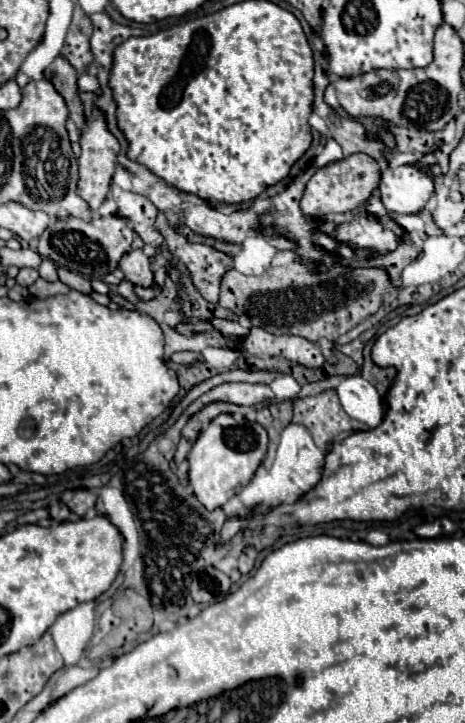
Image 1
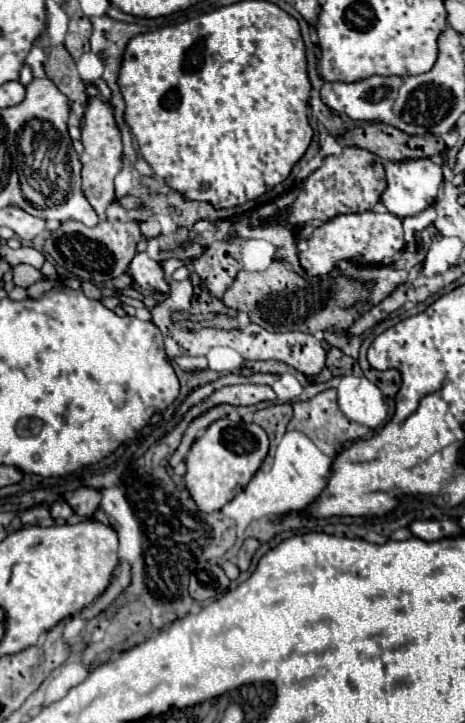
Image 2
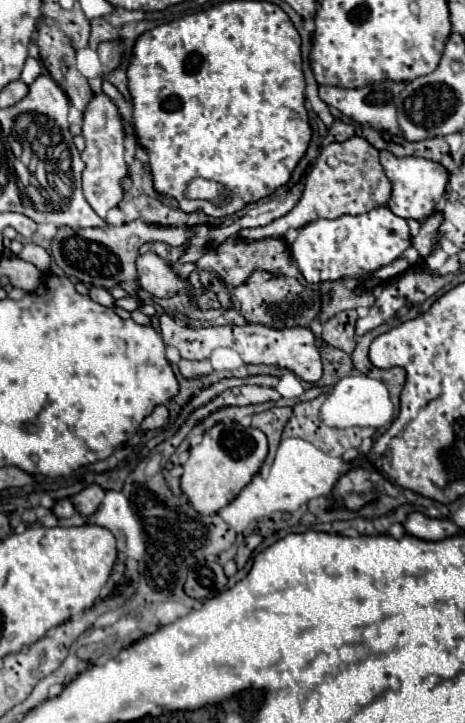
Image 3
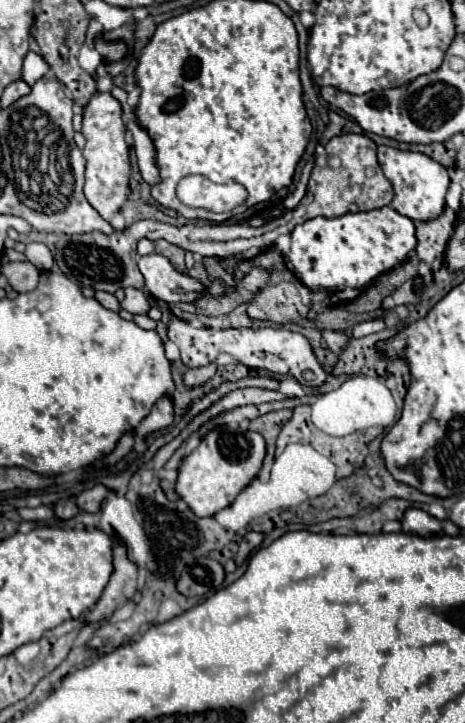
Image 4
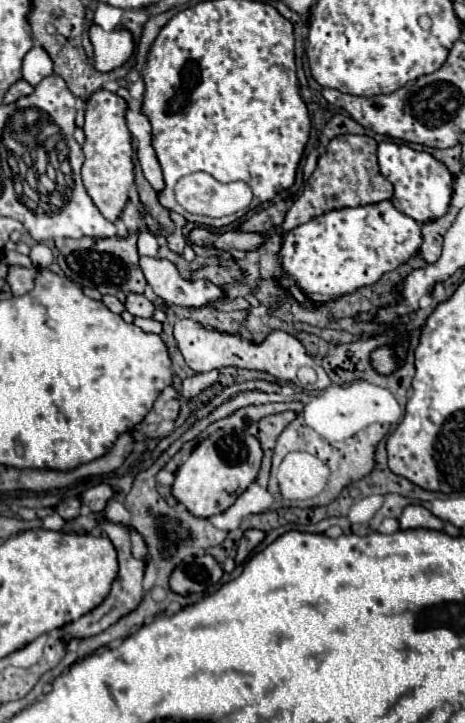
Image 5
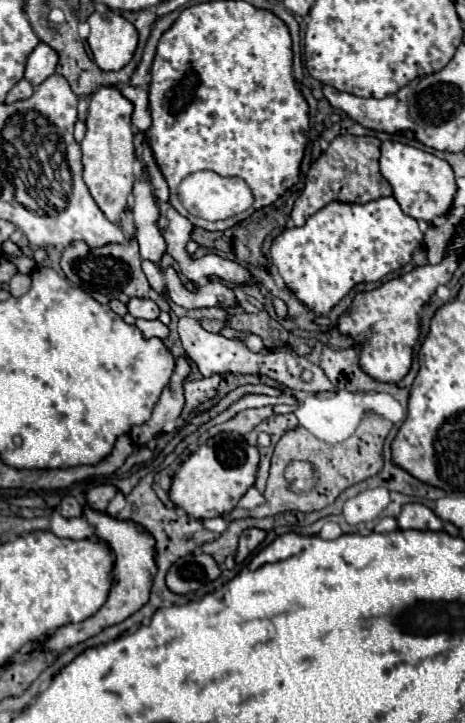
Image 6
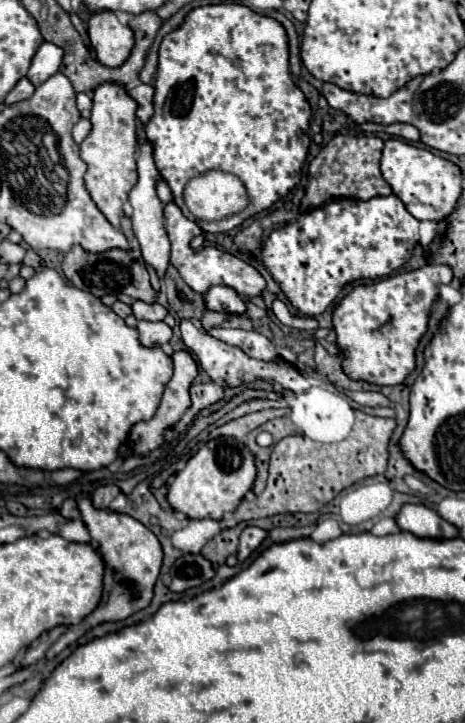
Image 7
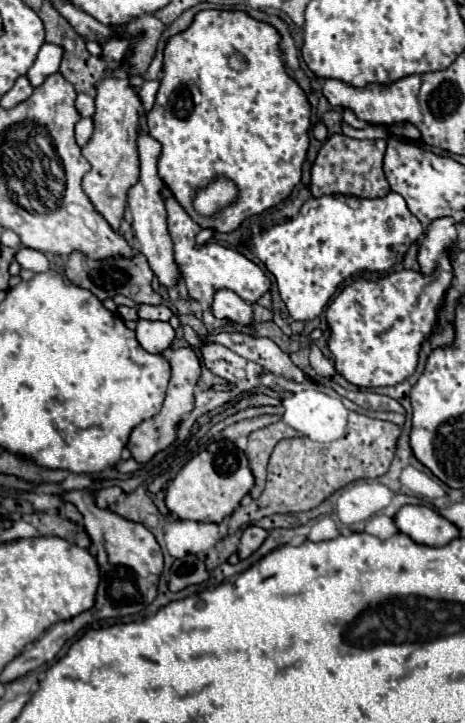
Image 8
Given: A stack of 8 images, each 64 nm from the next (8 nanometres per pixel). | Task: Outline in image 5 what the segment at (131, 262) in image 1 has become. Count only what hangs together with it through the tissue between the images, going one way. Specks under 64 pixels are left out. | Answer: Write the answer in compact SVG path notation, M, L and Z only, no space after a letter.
M140 258L140 268L150 284L150 288L168 304L178 304L186 308L200 308L224 298L224 290L212 282L204 280L184 280L176 266L168 260Z

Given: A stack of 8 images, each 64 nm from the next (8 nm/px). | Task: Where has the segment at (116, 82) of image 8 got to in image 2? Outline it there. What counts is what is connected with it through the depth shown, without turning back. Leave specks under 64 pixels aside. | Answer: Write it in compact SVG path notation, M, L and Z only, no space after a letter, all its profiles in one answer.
M92 98L82 122L82 144L84 154L80 156L82 162L82 192L90 206L102 216L106 208L116 200L114 192L114 178L122 170L122 138L120 130L114 120L112 106L102 98Z

